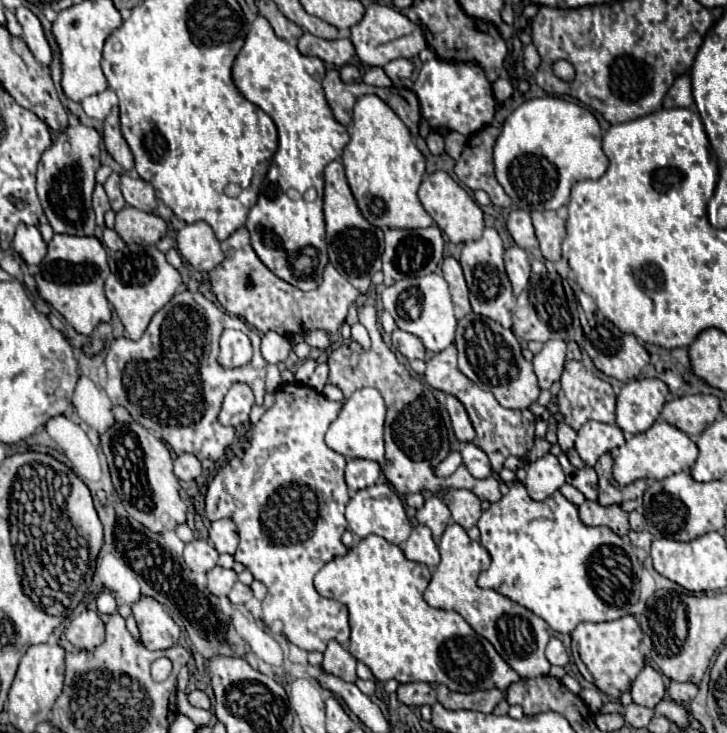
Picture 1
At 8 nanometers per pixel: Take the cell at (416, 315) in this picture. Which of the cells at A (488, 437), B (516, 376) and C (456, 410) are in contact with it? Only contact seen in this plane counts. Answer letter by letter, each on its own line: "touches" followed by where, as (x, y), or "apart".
A: touches (442, 350)
B: touches (455, 331)
C: apart

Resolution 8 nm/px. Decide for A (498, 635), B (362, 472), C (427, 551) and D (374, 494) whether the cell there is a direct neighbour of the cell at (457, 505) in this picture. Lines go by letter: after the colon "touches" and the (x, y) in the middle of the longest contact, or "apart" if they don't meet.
A: touches (460, 525)
B: apart
C: apart
D: apart

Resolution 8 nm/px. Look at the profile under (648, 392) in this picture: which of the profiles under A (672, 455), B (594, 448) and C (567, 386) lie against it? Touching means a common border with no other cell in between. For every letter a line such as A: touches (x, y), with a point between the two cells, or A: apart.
A: touches (643, 431)
B: touches (621, 429)
C: touches (615, 410)

